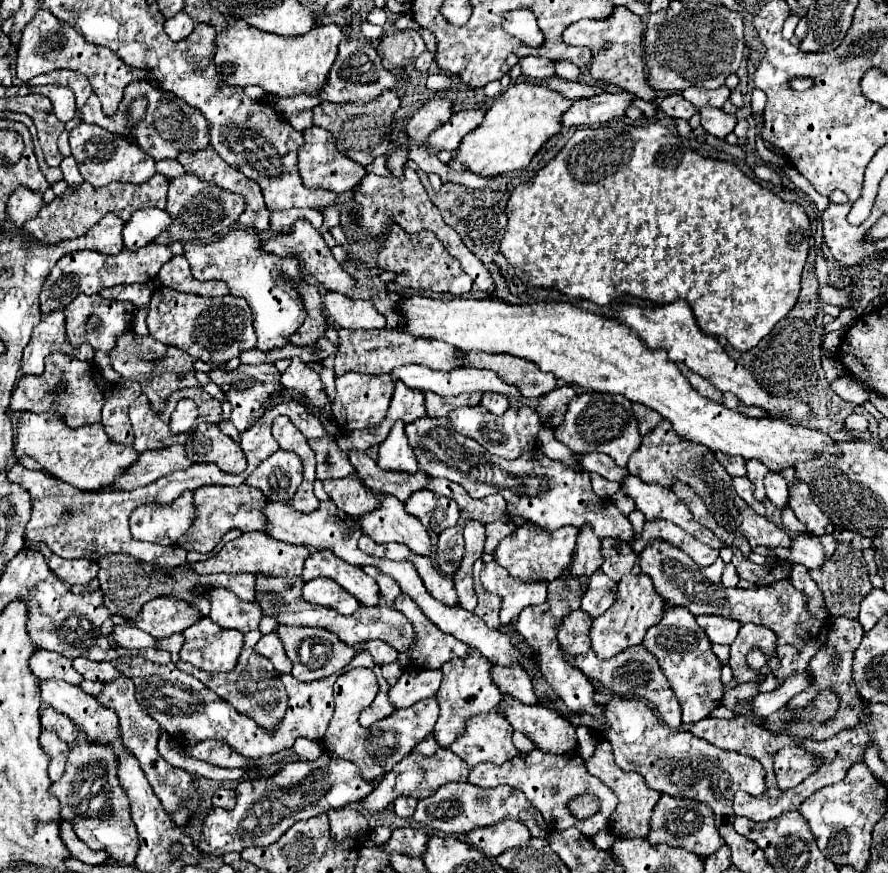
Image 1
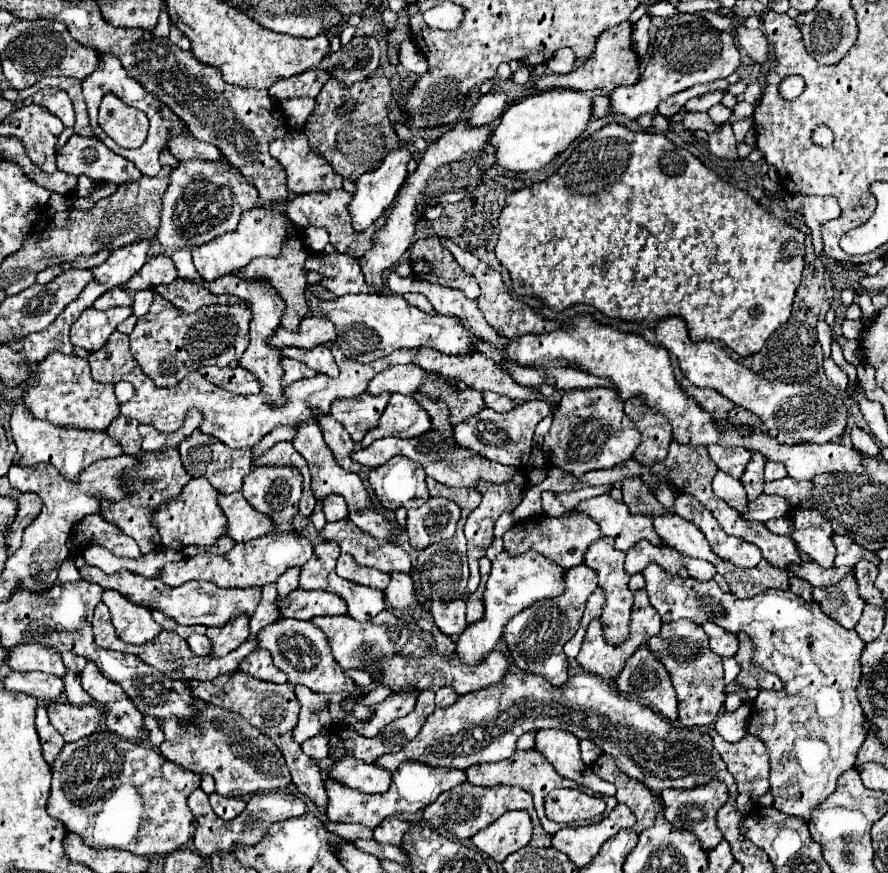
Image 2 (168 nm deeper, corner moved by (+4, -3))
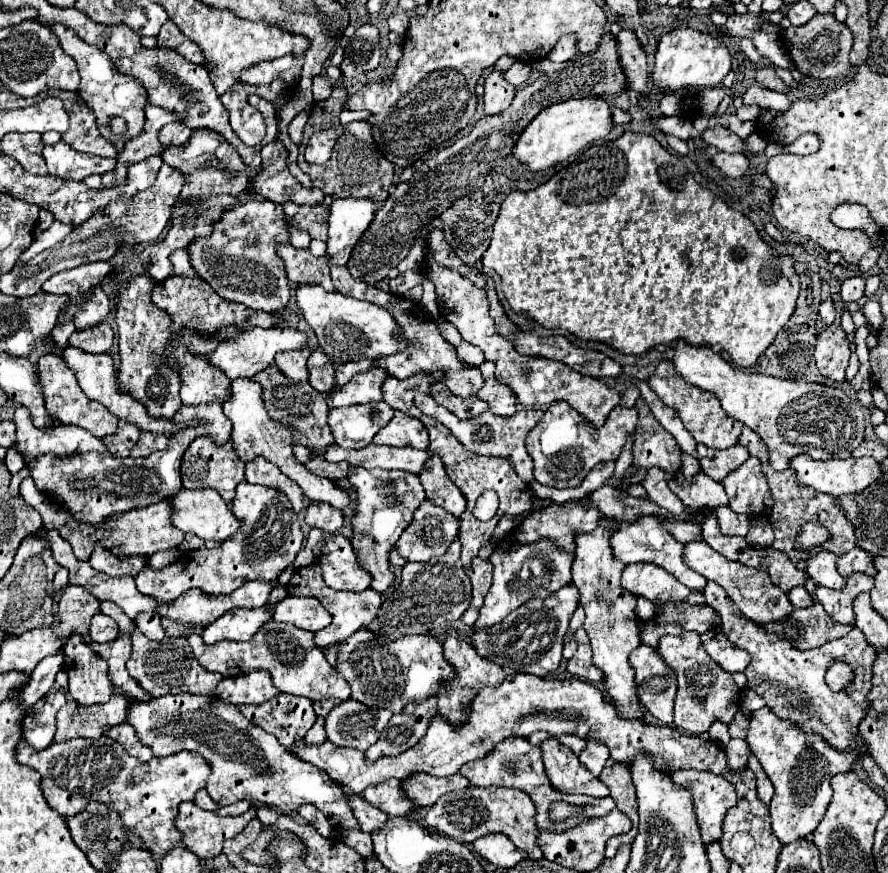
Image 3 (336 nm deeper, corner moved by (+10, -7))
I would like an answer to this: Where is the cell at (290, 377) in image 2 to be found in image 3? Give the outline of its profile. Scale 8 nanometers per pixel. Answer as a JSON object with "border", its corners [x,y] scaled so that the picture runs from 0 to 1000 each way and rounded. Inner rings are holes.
{"border":[[[343,399],[343,403],[316,403],[316,408],[312,408],[310,412],[310,419],[323,435],[346,438],[348,435],[348,426],[343,419],[346,410],[348,410],[348,399]]]}

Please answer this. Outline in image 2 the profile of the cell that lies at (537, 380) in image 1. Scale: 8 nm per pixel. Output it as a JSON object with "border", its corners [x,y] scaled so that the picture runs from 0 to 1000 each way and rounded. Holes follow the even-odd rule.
{"border":[[[474,399],[470,401],[467,405],[467,419],[472,422],[479,422],[481,426],[490,426],[490,428],[499,428],[503,433],[512,433],[512,435],[521,435],[528,444],[533,447],[539,447],[539,449],[548,449],[548,447],[555,447],[560,451],[566,451],[566,454],[573,454],[575,458],[596,458],[600,447],[598,444],[591,444],[591,442],[584,442],[578,438],[578,433],[573,428],[569,428],[564,424],[564,419],[560,419],[555,412],[551,412],[546,405],[535,405],[535,408],[503,408],[503,405],[497,405],[497,403],[490,403],[490,401],[481,401],[481,399]]]}

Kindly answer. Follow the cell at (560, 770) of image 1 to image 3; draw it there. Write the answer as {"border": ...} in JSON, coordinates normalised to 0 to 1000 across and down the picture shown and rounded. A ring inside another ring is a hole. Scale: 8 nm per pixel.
{"border":[[[573,845],[566,848],[564,852],[560,852],[560,857],[546,866],[544,871],[537,873],[526,873],[524,877],[519,877],[519,889],[524,889],[533,900],[573,900],[573,903],[582,903],[589,905],[591,910],[596,910],[596,914],[602,921],[602,939],[605,939],[605,948],[607,953],[636,953],[641,948],[646,948],[660,939],[659,935],[650,935],[639,939],[639,942],[618,942],[616,937],[616,928],[620,916],[641,916],[645,921],[659,921],[661,923],[661,937],[675,937],[686,932],[693,926],[693,916],[688,912],[684,914],[668,914],[668,912],[659,912],[659,910],[632,910],[627,907],[618,891],[616,884],[611,880],[611,871],[609,871],[609,859],[607,855],[598,855],[591,845]]]}

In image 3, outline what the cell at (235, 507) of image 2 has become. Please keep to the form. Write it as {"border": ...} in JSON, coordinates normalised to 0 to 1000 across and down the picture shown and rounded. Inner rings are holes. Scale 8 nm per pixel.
{"border":[[[238,559],[233,561],[204,561],[197,570],[195,570],[195,603],[199,603],[206,609],[215,609],[226,619],[244,619],[251,621],[256,616],[260,616],[262,612],[267,612],[269,607],[269,596],[262,591],[260,580]]]}

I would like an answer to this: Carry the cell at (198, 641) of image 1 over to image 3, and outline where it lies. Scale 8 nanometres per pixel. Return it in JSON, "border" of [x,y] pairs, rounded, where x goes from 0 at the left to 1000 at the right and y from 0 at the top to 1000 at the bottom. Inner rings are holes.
{"border":[[[258,699],[229,722],[229,735],[240,740],[247,733],[283,733],[283,729],[301,712],[305,703],[292,699]]]}

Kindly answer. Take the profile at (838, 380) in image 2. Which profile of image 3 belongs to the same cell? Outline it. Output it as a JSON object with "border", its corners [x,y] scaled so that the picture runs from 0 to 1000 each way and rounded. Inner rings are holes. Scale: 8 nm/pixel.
{"border":[[[945,369],[929,373],[918,394],[918,415],[922,426],[940,438],[952,435],[952,424],[956,417],[956,394],[952,392],[952,380]]]}

